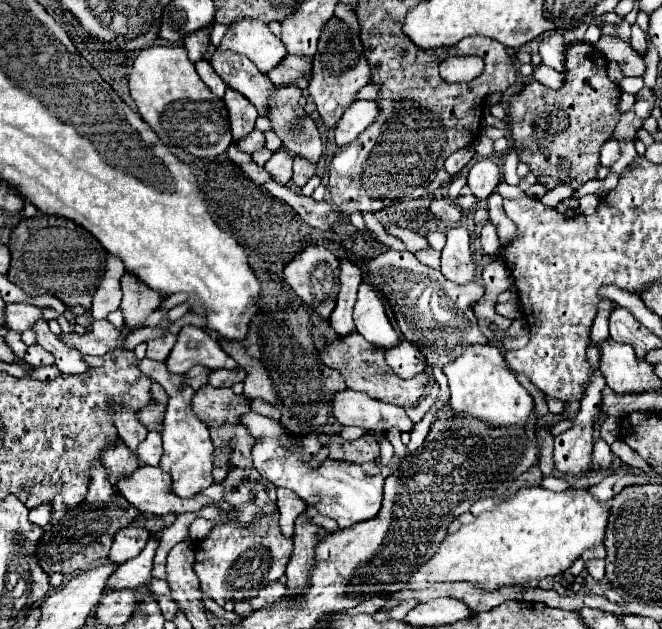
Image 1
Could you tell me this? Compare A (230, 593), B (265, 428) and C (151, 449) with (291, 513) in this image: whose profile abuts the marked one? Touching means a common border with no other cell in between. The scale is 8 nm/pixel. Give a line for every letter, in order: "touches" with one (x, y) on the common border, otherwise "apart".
A: touches (282, 533)
B: touches (295, 494)
C: apart

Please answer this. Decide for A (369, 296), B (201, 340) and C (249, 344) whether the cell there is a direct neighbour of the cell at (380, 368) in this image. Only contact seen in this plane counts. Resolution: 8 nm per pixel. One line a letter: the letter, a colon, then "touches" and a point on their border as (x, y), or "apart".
A: touches (370, 341)
B: apart
C: touches (335, 370)

